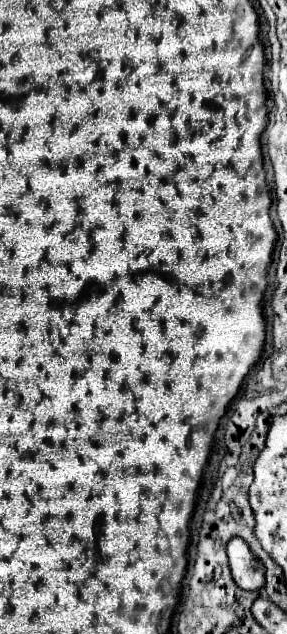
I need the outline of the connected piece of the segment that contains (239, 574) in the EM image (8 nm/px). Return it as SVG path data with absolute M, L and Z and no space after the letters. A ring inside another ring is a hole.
M233 537L227 543L227 555L233 579L241 589L255 591L265 585L265 567L241 537Z

